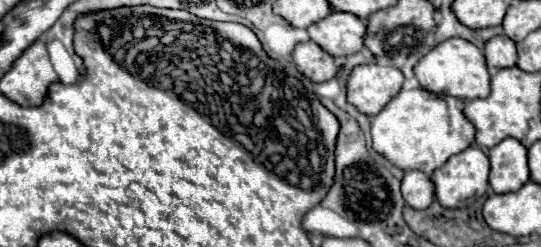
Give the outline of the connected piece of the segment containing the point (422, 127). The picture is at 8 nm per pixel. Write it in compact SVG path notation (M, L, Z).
M423 88L401 90L377 116L371 116L371 146L403 172L421 170L431 174L443 166L449 156L463 152L473 144L475 128L463 116L463 102L451 96L435 96Z

